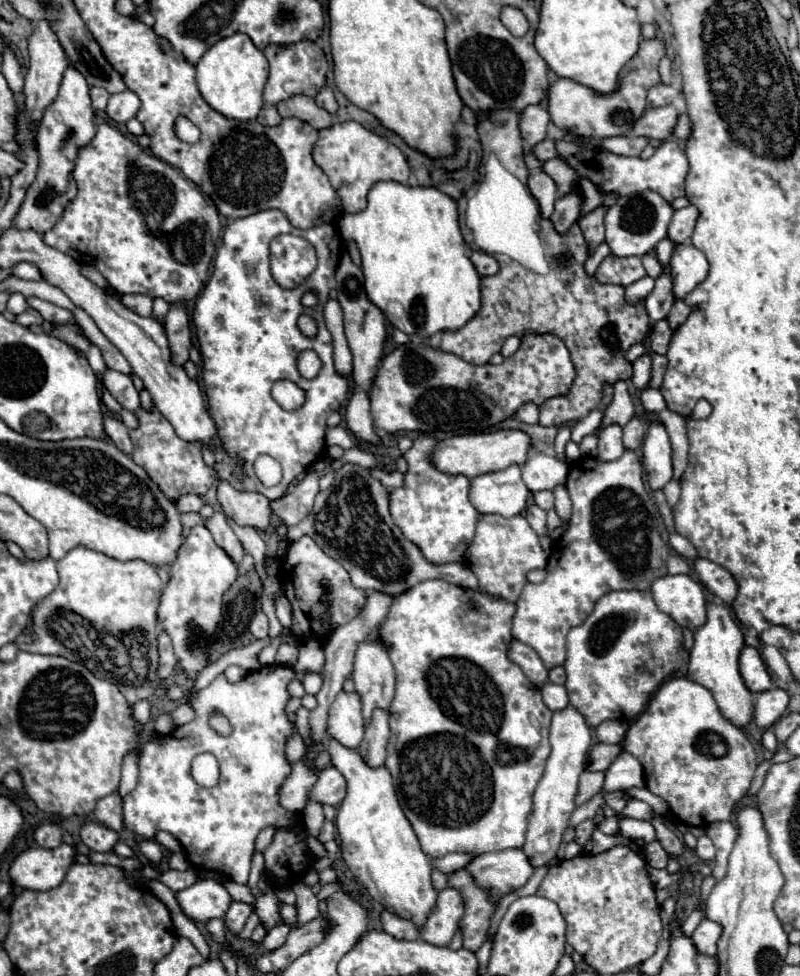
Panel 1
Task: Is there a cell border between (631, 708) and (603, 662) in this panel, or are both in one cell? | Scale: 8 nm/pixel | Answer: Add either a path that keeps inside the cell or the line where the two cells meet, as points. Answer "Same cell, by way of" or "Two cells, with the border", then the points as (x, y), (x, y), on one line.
Same cell, by way of (600, 674)

